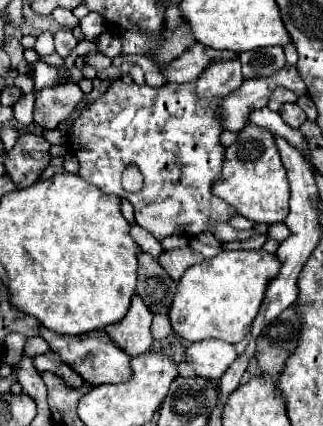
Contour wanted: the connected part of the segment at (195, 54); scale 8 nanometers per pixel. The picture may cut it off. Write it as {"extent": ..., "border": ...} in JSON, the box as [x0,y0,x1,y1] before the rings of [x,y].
{"extent":[159,42,237,82],"border":[[[195,42],[187,52],[183,52],[179,58],[175,58],[171,64],[167,66],[159,66],[161,74],[165,76],[167,82],[193,82],[201,70],[215,58],[233,58],[237,54],[229,52],[229,50],[209,50],[203,44]]]}

